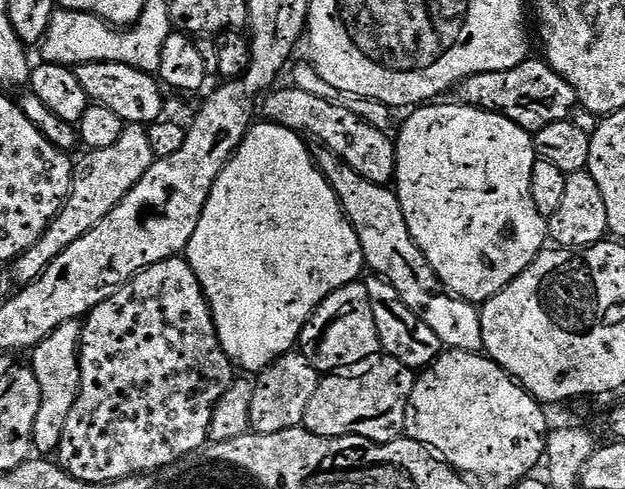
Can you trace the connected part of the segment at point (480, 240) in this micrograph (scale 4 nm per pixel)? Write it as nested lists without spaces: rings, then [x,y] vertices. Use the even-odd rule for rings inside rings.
[[[423,104],[411,109],[407,113],[410,115],[407,116],[406,123],[399,128],[398,134],[396,133],[394,143],[396,148],[396,172],[394,173],[396,193],[400,200],[400,208],[404,212],[404,220],[408,224],[408,232],[412,232],[412,240],[416,240],[416,244],[420,248],[420,252],[424,252],[428,264],[432,264],[439,283],[457,298],[481,304],[487,302],[492,296],[496,296],[508,284],[512,284],[512,280],[516,280],[516,276],[520,276],[520,272],[524,272],[524,268],[528,268],[528,264],[532,264],[532,260],[536,260],[536,256],[548,246],[547,219],[542,218],[540,212],[536,212],[536,204],[532,200],[532,168],[536,161],[534,140],[531,131],[520,128],[515,122],[499,114],[478,110],[475,106],[438,105]]]

